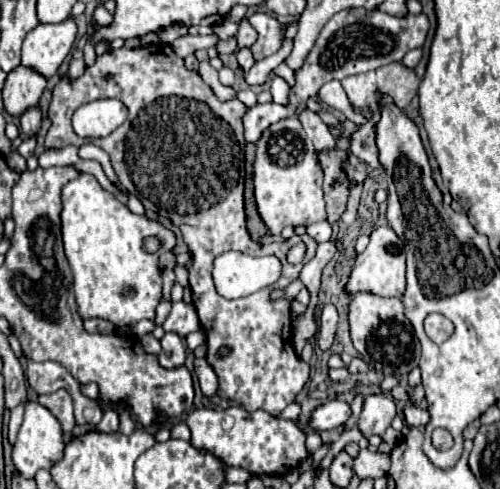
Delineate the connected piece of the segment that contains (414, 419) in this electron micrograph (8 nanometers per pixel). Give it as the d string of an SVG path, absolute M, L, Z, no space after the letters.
M407 403L405 407L405 421L409 427L425 427L429 421L429 413L427 409L420 409L411 403Z

